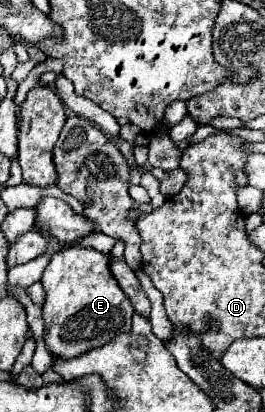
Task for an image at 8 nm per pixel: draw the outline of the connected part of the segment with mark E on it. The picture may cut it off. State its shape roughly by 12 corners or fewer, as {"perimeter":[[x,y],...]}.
{"perimeter":[[58,250],[40,282],[46,348],[70,360],[130,330],[106,254]]}

